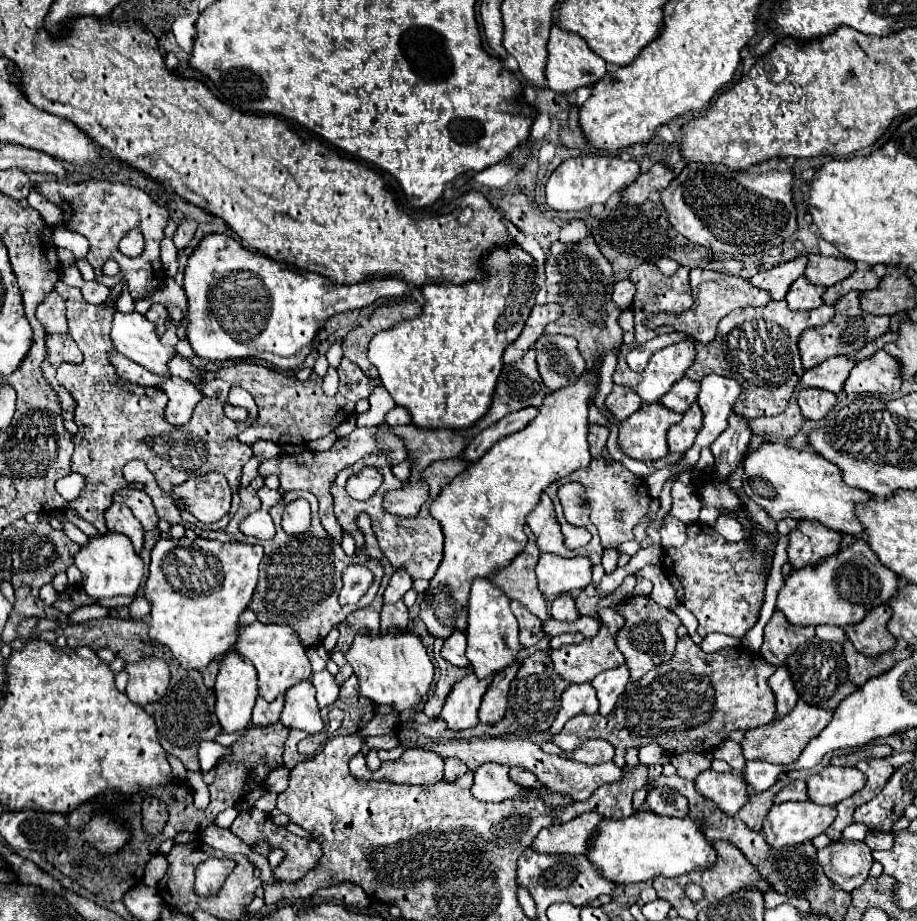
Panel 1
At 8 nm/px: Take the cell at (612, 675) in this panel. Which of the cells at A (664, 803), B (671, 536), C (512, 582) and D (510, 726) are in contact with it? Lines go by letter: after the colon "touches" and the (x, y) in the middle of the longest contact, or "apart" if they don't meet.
A: apart
B: apart
C: apart
D: apart

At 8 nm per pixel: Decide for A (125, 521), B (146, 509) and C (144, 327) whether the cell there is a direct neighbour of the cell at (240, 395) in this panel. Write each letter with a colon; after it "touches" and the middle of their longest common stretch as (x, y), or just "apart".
A: touches (104, 517)
B: touches (119, 489)
C: touches (110, 330)

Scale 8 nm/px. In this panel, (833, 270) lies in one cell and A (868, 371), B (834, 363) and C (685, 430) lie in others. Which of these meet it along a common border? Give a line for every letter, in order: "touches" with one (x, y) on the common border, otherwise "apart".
A: apart
B: apart
C: apart

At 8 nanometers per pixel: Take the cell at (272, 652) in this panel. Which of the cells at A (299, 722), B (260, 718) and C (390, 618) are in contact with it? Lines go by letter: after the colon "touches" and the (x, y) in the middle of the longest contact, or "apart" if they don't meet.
A: touches (295, 683)
B: touches (269, 701)
C: apart

